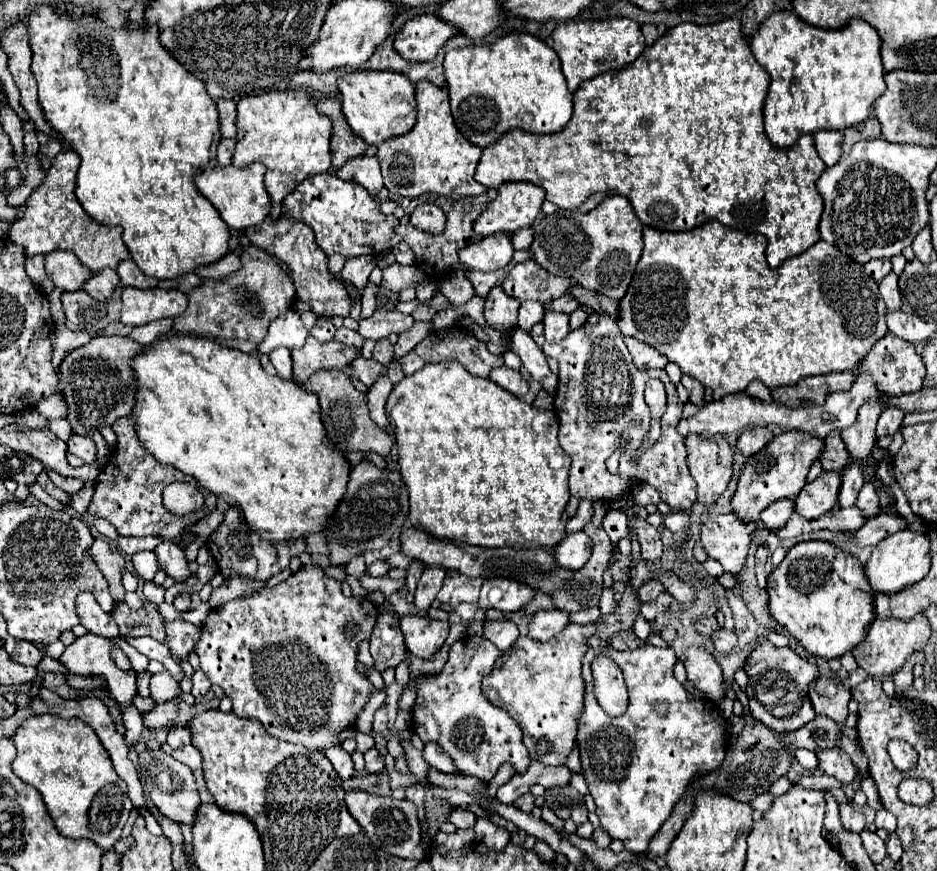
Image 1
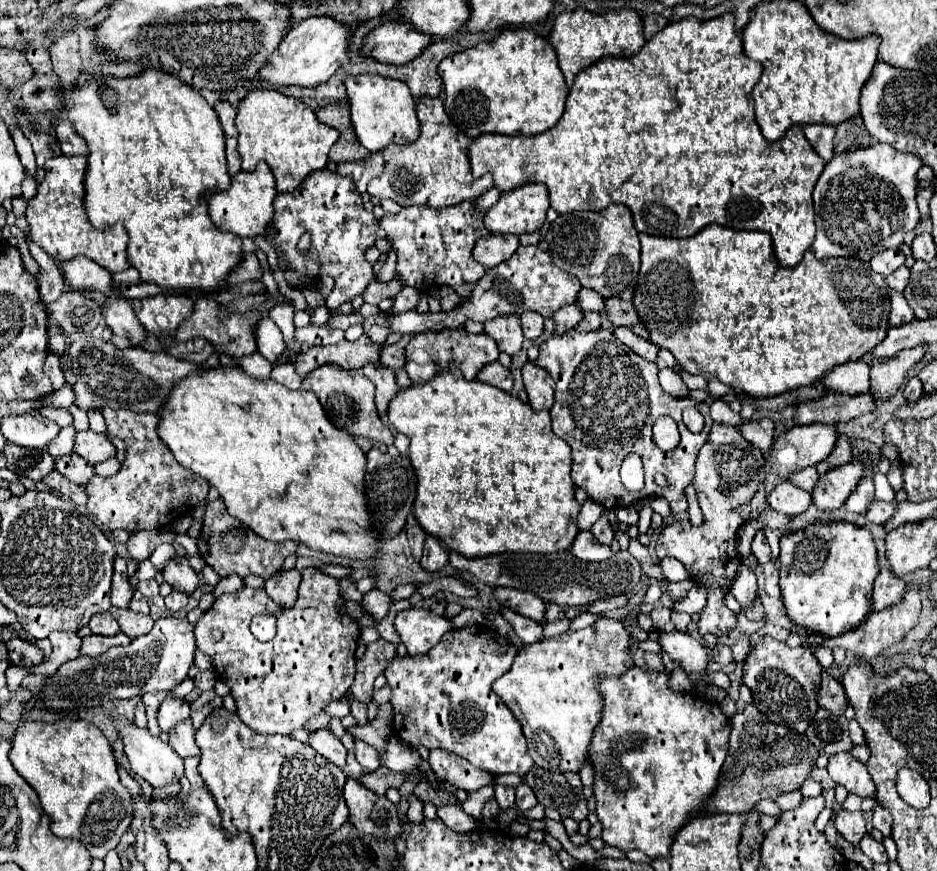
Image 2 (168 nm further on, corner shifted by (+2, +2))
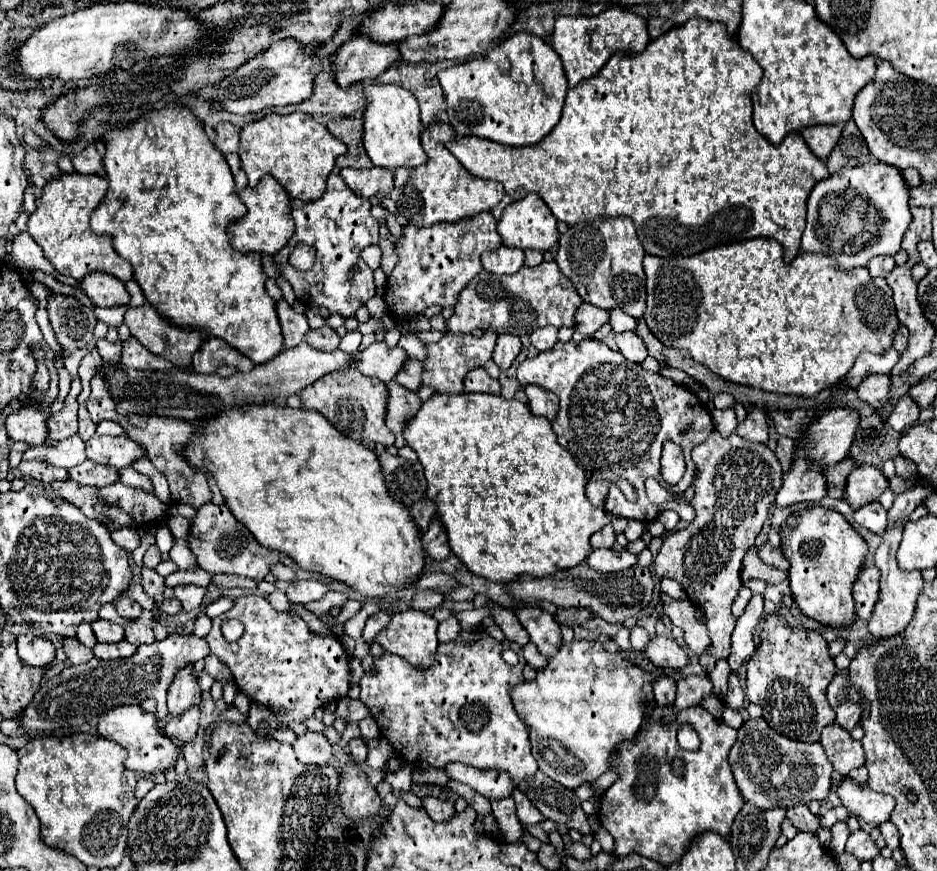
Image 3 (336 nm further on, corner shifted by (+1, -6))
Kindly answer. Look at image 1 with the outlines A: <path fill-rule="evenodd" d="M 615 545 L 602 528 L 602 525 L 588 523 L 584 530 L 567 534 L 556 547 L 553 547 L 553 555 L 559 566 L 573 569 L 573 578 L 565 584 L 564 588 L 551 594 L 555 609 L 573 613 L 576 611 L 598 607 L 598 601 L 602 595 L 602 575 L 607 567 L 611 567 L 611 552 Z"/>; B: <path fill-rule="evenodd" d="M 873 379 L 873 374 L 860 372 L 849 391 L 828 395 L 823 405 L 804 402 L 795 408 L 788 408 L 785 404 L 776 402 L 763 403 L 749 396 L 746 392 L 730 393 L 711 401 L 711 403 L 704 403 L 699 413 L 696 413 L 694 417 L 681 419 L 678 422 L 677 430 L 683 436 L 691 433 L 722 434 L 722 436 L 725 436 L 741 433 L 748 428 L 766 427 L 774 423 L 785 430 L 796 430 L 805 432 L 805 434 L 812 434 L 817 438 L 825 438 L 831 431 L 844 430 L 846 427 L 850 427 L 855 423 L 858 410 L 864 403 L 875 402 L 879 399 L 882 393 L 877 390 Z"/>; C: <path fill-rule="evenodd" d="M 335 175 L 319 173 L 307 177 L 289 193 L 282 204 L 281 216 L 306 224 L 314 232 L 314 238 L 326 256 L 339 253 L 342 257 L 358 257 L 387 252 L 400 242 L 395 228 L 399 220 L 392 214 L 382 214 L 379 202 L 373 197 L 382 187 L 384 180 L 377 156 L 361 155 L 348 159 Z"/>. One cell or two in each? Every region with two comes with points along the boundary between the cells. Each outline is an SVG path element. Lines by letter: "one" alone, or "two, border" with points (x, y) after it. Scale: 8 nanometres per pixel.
A: two, border (584, 530), (592, 544), (591, 554), (588, 560), (574, 571)
B: one
C: two, border (335, 175), (344, 180), (358, 183), (373, 194)

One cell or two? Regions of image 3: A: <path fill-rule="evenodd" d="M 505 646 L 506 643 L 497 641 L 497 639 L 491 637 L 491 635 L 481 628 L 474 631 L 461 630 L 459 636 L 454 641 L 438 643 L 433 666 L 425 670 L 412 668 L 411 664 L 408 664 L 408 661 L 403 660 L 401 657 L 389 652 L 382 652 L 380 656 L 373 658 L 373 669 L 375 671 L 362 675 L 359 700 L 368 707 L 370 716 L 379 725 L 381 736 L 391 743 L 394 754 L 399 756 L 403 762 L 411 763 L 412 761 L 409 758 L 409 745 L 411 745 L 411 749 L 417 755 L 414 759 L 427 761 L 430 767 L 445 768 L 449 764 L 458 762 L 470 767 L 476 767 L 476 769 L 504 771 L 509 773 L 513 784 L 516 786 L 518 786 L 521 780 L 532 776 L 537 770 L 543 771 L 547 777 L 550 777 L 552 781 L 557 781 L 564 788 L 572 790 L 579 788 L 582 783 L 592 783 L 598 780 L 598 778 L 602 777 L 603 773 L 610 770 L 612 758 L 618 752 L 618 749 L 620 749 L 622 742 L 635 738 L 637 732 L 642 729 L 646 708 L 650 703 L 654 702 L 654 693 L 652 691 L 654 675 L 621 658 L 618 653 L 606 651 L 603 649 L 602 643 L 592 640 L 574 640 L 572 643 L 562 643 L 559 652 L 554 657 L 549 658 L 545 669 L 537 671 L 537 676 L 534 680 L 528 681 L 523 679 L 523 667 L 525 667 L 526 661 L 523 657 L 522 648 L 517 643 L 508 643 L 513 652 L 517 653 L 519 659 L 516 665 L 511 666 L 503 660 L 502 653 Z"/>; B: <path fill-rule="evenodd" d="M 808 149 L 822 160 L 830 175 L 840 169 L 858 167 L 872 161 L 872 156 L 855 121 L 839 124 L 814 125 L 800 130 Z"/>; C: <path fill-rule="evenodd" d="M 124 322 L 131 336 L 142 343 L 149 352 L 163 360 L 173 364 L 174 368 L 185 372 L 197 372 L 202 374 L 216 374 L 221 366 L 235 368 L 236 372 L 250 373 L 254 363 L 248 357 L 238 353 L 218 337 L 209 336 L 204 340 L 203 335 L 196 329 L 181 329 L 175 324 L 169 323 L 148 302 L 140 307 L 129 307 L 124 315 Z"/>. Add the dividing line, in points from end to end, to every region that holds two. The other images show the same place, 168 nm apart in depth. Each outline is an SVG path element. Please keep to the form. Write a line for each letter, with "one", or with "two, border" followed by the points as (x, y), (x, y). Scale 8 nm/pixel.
A: two, border (526, 680), (511, 691), (511, 700), (514, 709), (528, 728), (531, 754), (539, 769)
B: two, border (843, 126), (838, 139), (823, 161)
C: two, border (204, 340), (191, 358), (193, 370)

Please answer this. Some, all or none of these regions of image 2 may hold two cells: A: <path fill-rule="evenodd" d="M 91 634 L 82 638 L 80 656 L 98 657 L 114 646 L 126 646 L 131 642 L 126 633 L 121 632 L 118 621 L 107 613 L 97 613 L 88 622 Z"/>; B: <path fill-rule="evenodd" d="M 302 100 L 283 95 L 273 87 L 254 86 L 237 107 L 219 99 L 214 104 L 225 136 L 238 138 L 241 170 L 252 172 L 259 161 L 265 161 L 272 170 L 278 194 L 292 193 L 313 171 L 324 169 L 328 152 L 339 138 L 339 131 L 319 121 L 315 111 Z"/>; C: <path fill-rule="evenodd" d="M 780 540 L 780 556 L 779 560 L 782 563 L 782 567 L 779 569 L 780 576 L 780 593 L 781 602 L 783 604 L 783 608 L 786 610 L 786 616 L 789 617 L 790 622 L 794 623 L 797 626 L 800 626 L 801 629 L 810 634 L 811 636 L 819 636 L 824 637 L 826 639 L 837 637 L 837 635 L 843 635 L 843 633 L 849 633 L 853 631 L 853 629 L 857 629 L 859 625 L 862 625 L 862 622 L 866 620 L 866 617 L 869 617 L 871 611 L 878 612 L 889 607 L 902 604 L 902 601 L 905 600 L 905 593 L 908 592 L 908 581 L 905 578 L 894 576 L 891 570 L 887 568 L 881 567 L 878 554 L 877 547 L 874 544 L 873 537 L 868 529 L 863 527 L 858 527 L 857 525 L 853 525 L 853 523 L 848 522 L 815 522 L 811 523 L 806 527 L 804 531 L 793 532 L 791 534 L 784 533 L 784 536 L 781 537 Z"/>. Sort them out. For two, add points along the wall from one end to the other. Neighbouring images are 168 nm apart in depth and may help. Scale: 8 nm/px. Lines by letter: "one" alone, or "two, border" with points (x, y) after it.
A: two, border (121, 632), (113, 635), (91, 634)
B: two, border (236, 107), (234, 124), (238, 137)
C: two, border (881, 567), (872, 584), (870, 598), (872, 610)

